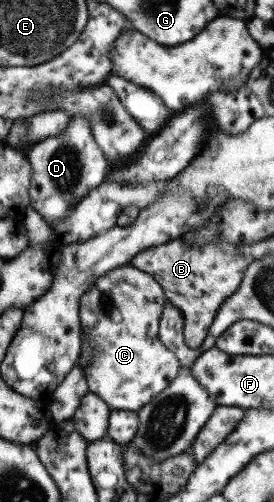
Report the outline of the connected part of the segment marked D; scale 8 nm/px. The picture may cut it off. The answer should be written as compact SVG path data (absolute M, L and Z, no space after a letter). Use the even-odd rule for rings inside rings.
M72 115L68 127L54 137L32 144L23 152L32 167L32 180L29 188L30 206L44 221L55 226L66 219L68 211L88 195L89 191L100 186L108 173L112 171L109 160L98 146L92 135L92 127L88 117Z

